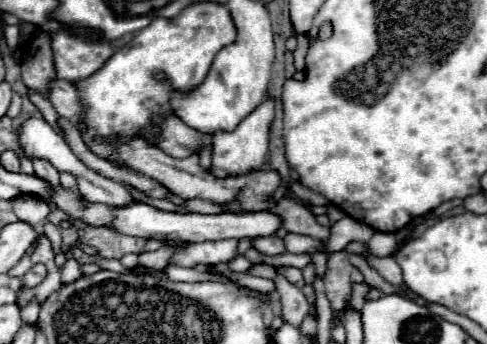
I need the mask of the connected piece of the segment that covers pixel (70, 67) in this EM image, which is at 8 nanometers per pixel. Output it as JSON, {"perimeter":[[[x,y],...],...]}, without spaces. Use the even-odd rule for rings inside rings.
{"perimeter":[[[49,33],[53,37],[53,63],[59,79],[77,81],[95,73],[113,53],[109,43],[85,43],[67,33]]]}

